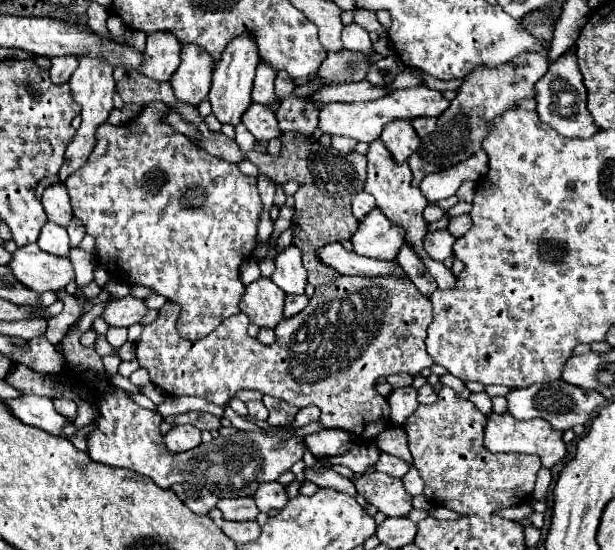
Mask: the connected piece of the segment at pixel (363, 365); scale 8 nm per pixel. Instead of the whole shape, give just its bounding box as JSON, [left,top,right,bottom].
[136,275,434,441]

